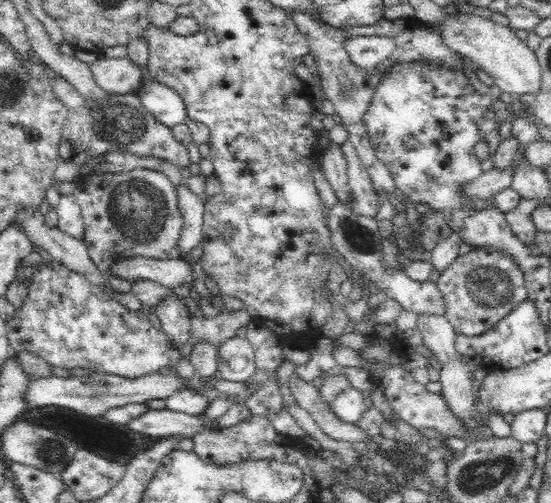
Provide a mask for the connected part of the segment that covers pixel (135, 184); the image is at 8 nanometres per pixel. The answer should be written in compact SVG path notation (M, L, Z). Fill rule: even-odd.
M136 168L128 172L96 172L76 178L73 195L79 204L84 223L83 243L87 246L90 258L98 268L106 273L110 264L120 257L141 256L151 259L181 258L179 247L183 218L179 209L175 185L159 171Z

